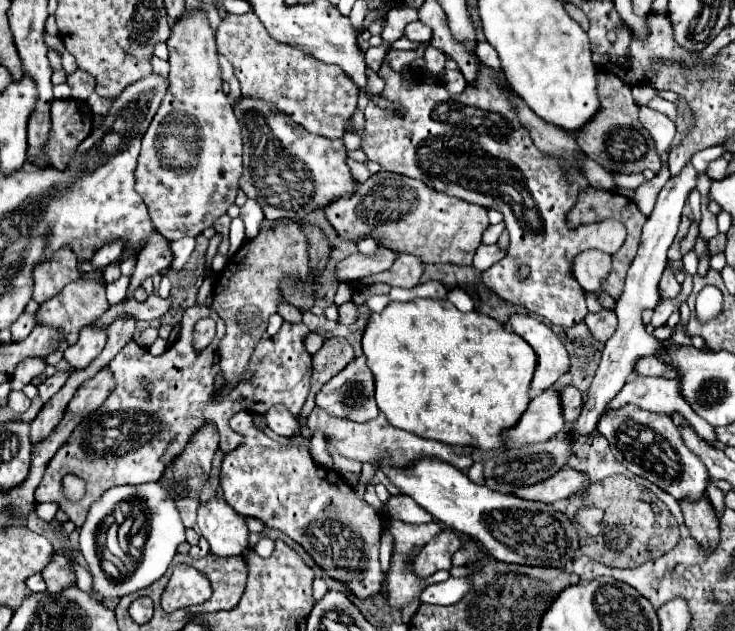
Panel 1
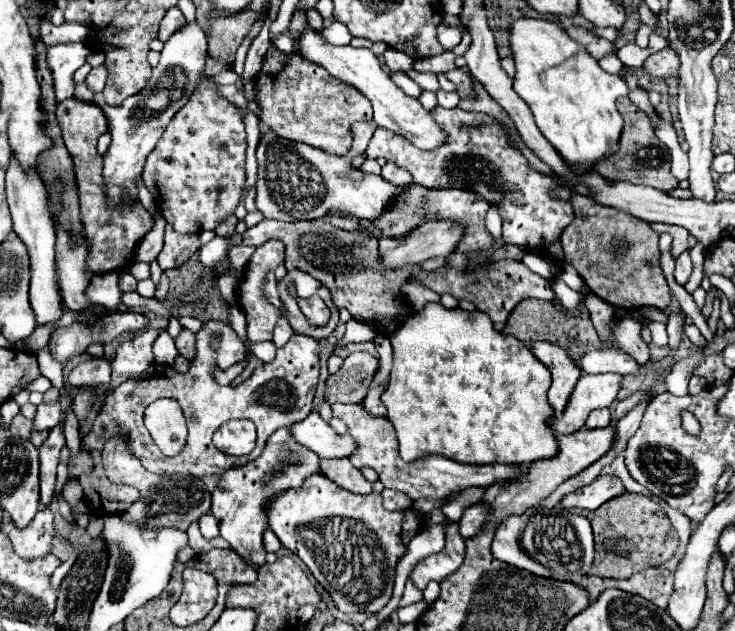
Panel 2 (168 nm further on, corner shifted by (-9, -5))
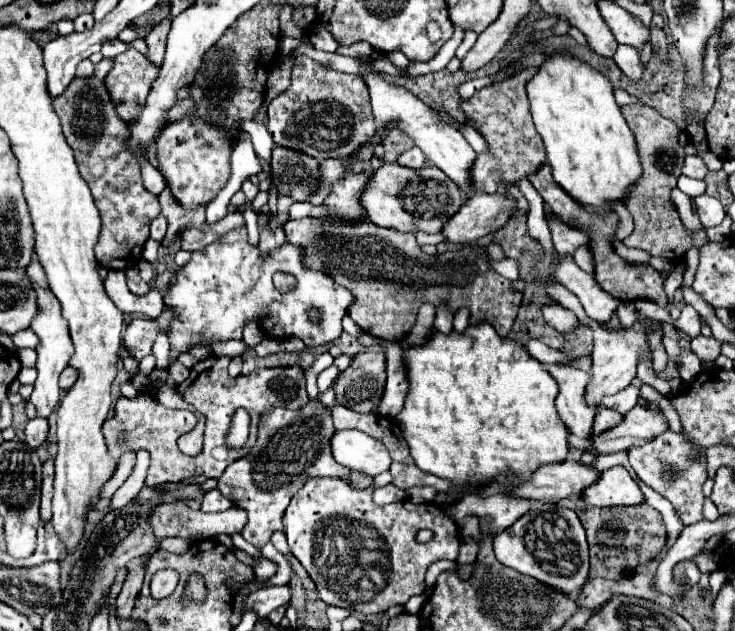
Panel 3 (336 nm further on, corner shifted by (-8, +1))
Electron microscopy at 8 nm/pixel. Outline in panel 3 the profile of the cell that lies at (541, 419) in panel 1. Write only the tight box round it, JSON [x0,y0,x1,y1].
[547,285,649,405]

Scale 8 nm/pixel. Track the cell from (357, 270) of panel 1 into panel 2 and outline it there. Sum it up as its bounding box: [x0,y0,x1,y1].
[380,221,464,267]

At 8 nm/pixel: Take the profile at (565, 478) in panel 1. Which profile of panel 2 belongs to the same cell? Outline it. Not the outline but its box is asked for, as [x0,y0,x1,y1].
[560,475,626,511]

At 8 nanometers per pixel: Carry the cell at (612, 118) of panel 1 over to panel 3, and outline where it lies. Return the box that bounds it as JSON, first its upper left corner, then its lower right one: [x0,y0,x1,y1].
[621,105,707,263]

